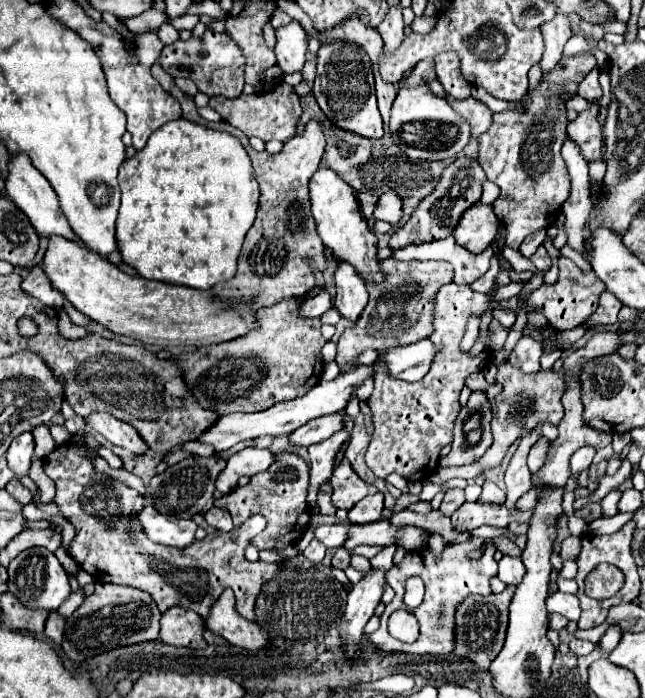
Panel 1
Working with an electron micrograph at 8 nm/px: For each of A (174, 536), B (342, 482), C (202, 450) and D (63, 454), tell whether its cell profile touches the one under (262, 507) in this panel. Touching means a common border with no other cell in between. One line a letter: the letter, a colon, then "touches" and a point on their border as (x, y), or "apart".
A: apart
B: apart
C: apart
D: touches (252, 516)

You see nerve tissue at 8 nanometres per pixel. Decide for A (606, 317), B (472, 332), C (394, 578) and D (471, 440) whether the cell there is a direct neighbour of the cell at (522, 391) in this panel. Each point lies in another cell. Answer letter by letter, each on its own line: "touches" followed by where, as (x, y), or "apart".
A: apart
B: apart
C: apart
D: touches (492, 410)

